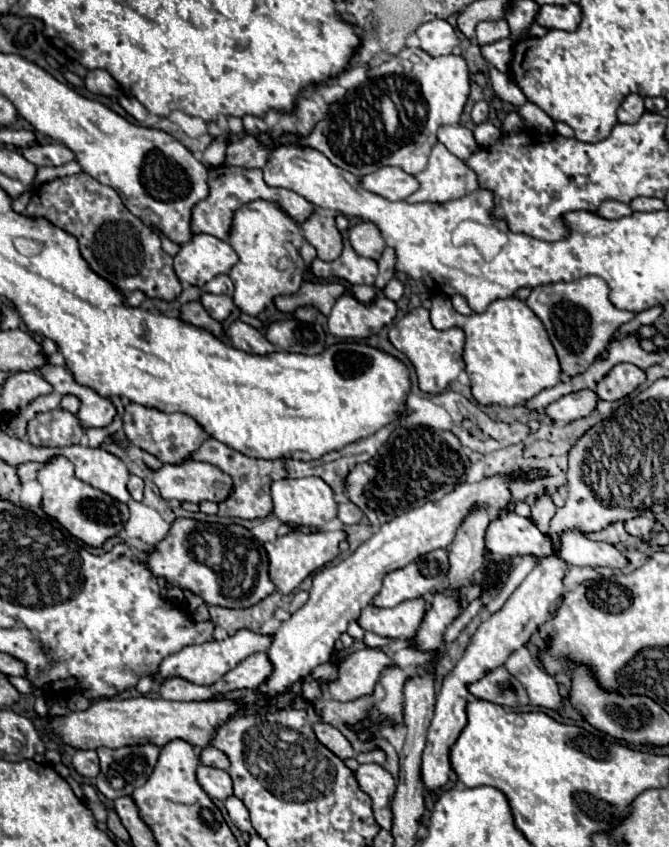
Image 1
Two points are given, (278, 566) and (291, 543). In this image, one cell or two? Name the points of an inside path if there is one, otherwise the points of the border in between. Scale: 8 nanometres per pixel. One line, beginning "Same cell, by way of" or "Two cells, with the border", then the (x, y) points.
Same cell, by way of (279, 554)

